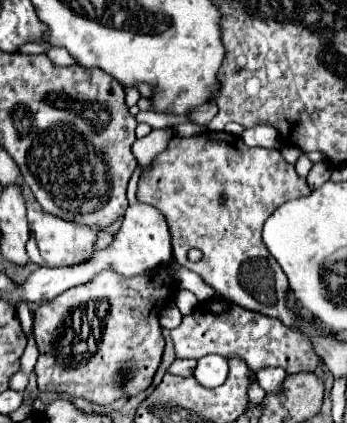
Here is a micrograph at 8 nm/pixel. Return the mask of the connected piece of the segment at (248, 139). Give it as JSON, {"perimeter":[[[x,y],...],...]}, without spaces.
{"perimeter":[[[257,126],[252,127],[252,129],[246,129],[242,133],[242,139],[250,147],[281,149],[284,146],[281,140],[279,140],[278,132],[271,126]]]}

